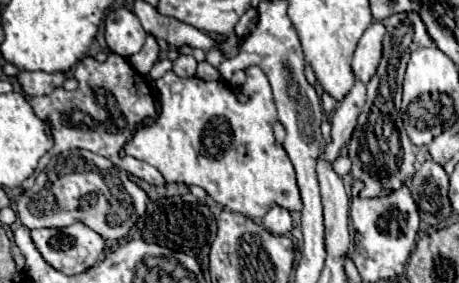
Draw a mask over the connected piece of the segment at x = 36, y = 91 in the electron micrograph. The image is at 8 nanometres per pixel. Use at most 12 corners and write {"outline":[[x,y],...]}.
{"outline":[[20,72],[26,96],[46,96],[62,86],[66,74]]}

